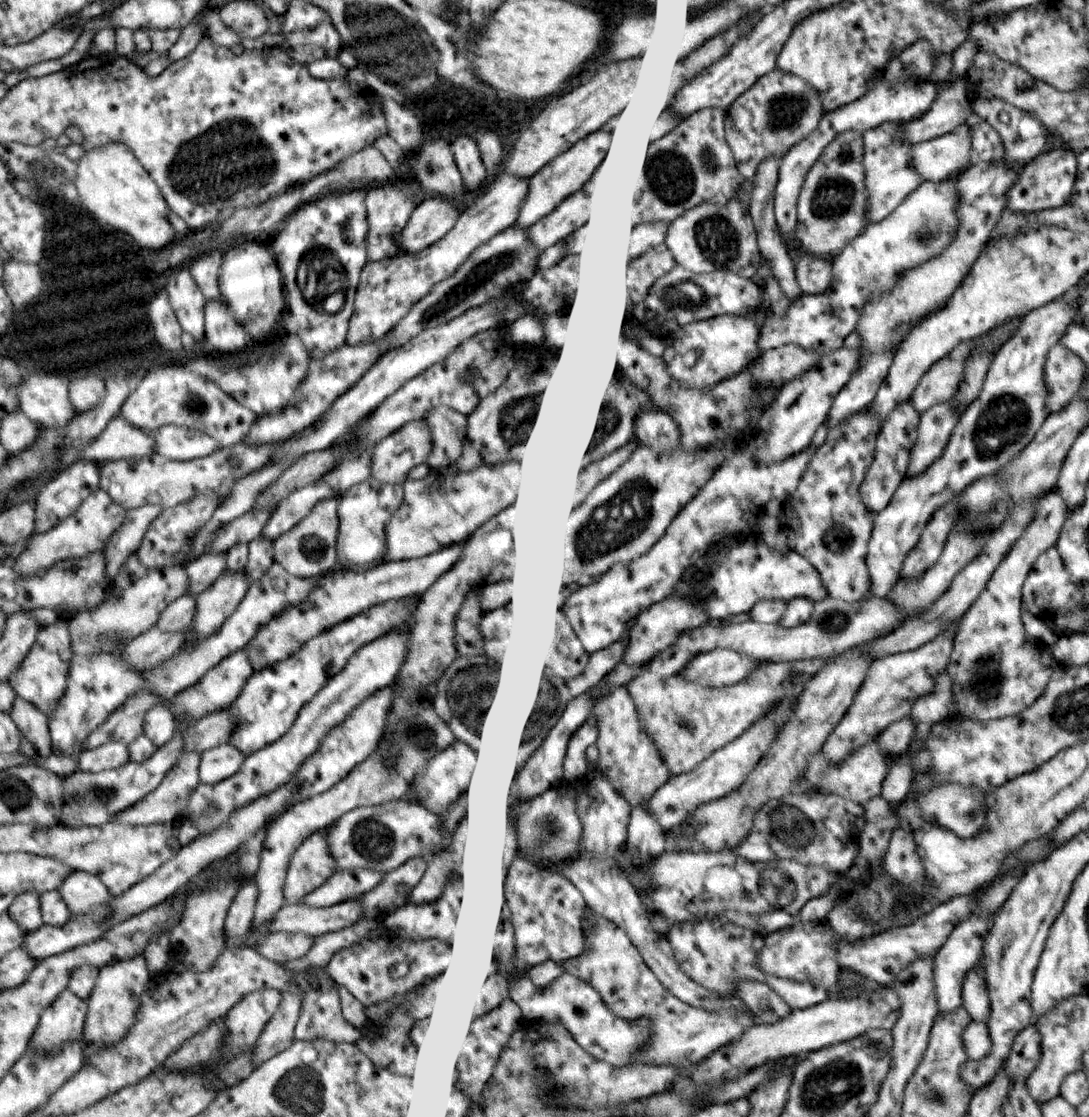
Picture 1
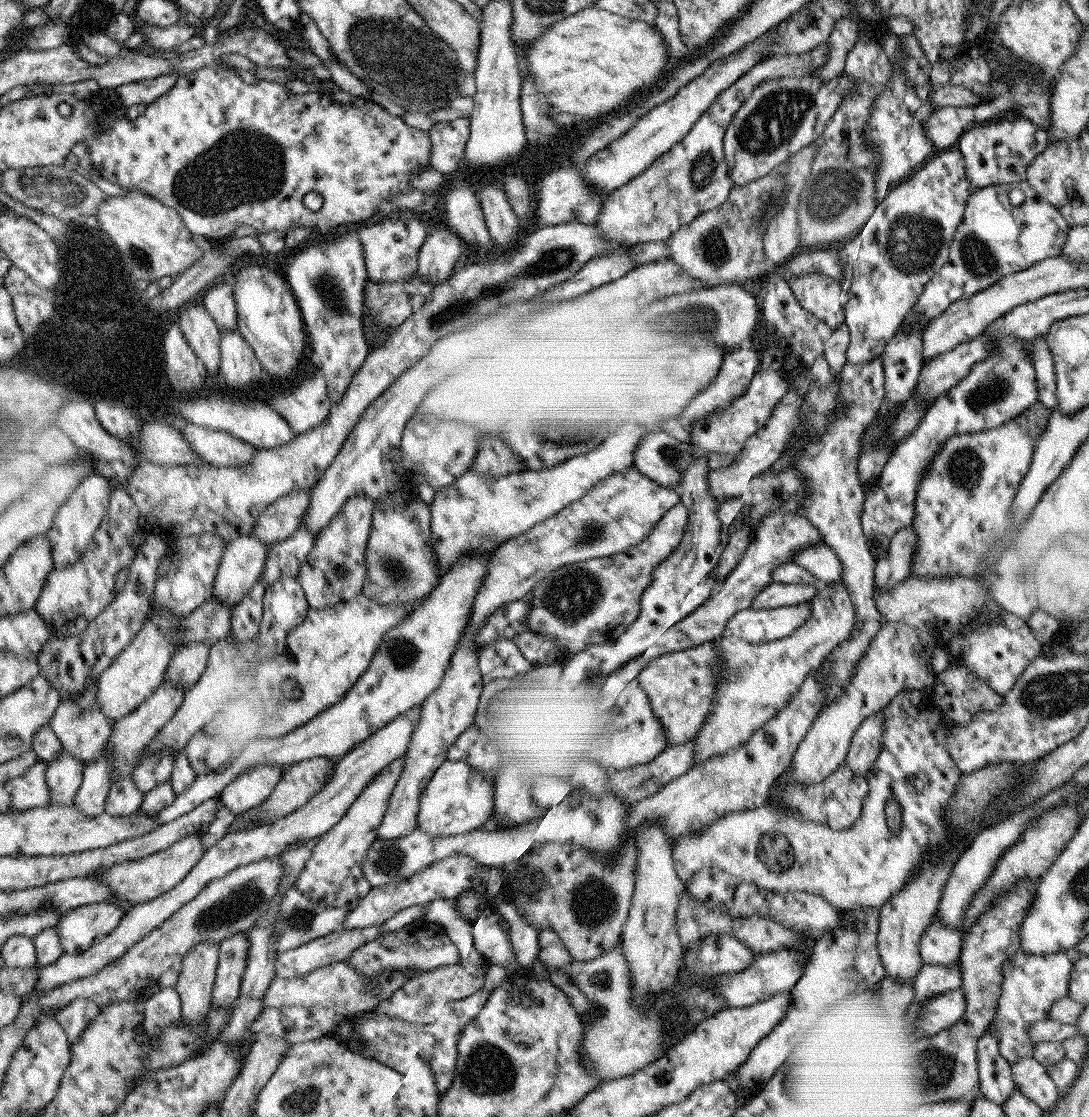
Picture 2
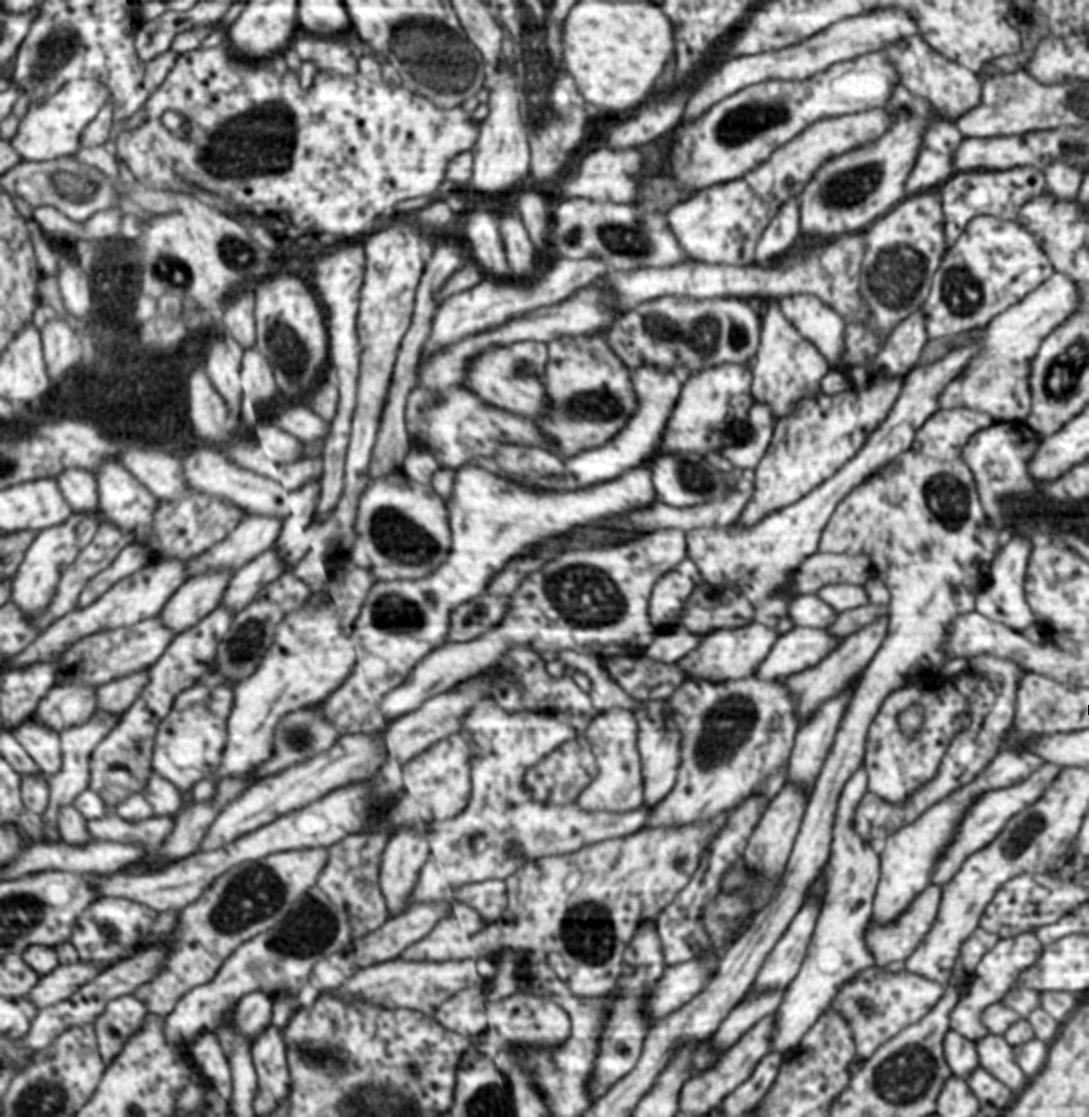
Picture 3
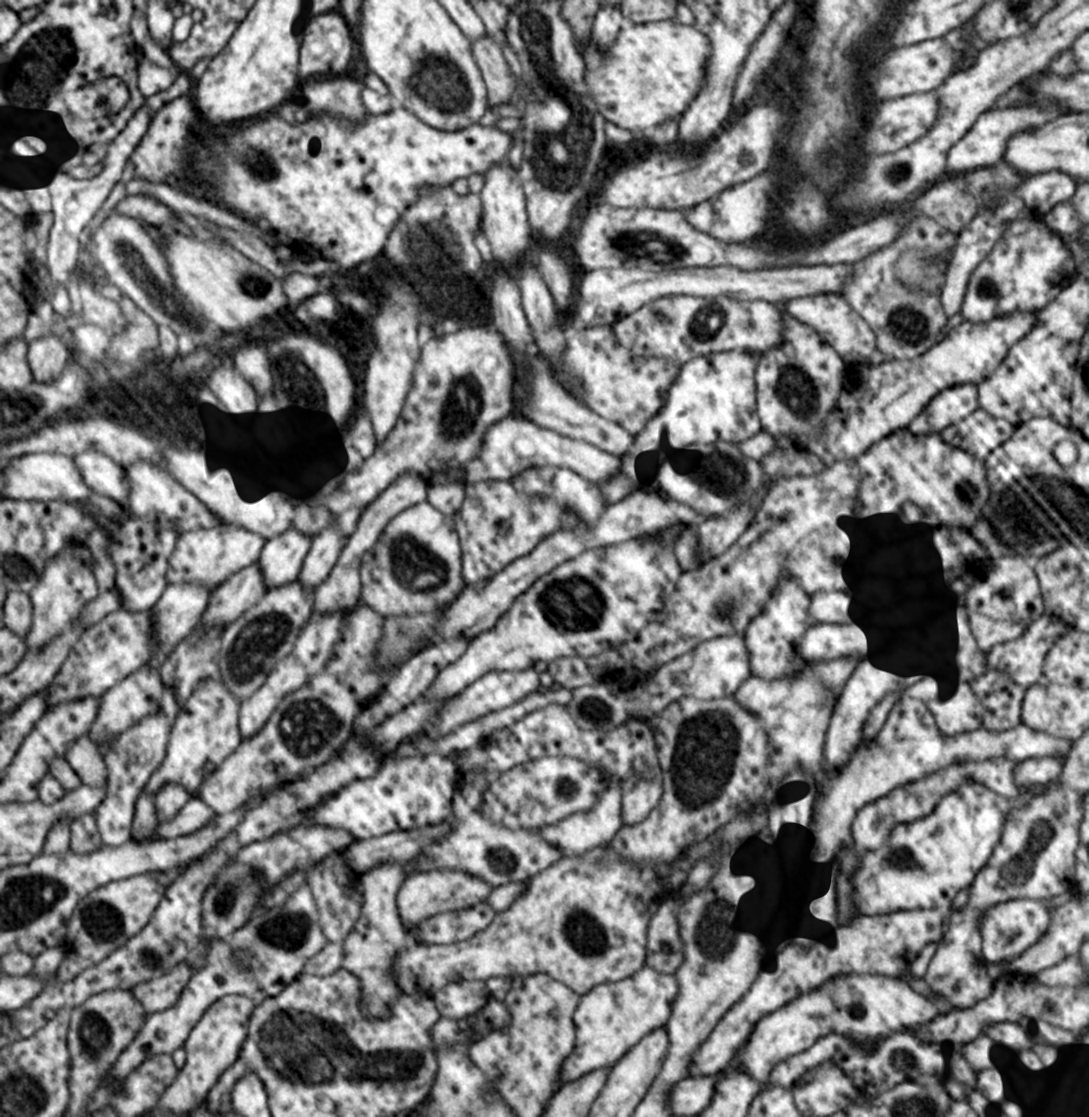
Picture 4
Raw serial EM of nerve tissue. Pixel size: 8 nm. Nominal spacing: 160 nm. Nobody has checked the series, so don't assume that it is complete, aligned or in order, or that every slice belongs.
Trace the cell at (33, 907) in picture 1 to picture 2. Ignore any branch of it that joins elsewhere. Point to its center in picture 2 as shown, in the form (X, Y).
(20, 952)

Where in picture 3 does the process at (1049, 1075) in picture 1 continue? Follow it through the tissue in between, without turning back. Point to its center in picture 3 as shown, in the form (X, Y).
(996, 972)

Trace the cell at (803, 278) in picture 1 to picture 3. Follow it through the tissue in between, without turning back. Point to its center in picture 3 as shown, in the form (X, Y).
(812, 319)

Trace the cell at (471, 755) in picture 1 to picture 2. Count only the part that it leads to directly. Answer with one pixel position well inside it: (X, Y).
(453, 803)

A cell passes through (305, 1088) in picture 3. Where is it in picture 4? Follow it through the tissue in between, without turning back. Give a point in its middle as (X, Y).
(324, 1064)

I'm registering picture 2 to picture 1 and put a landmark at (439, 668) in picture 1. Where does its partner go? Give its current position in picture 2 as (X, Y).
(465, 687)

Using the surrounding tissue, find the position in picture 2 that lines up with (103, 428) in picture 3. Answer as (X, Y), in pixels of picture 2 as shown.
(92, 404)

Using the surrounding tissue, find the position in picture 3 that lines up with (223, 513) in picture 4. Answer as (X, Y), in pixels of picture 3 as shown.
(218, 529)

